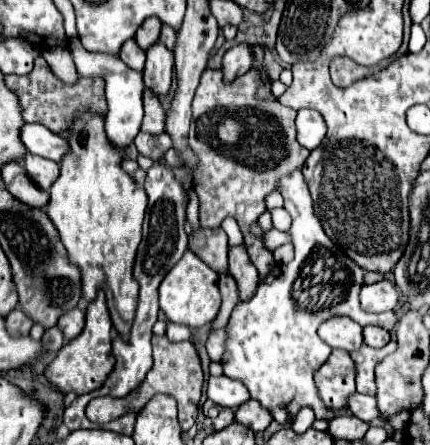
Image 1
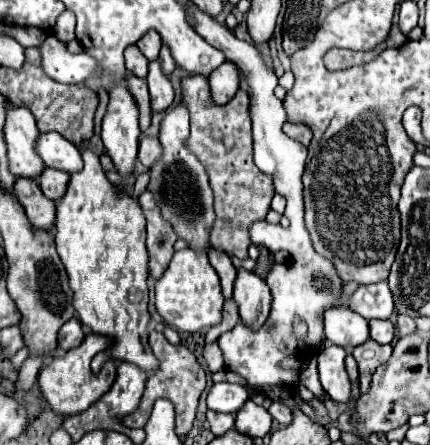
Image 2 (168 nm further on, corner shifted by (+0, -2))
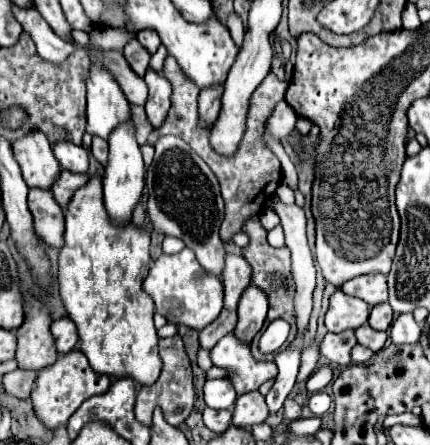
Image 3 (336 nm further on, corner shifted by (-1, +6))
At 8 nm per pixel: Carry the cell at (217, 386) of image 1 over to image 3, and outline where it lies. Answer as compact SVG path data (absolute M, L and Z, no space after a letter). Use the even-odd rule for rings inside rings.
M227 378L207 380L203 392L205 392L205 404L215 410L231 410L237 398L235 388L231 388Z

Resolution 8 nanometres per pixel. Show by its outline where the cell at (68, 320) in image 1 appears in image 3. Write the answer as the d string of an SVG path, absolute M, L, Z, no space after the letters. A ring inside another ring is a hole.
M63 316L63 318L55 320L55 322L51 324L51 334L53 334L53 338L55 338L55 348L57 348L59 356L71 352L71 350L77 346L77 340L79 340L77 328L75 328L75 324L71 322L69 316Z

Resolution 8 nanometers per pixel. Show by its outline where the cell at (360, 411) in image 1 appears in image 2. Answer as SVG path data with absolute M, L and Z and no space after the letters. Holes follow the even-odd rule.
M328 344L318 354L318 372L320 372L320 382L328 392L328 396L340 404L350 404L354 398L350 394L352 388L350 378L344 370L344 358L346 358L344 348Z

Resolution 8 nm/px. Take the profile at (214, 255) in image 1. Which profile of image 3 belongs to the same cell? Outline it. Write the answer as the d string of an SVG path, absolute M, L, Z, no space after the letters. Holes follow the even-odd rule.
M227 254L225 270L223 270L225 308L227 310L237 310L237 302L249 284L251 284L251 266L243 260L243 256Z

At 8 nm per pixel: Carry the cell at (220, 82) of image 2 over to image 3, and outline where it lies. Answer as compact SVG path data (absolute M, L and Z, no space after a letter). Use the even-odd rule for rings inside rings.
M205 88L199 94L199 128L211 128L219 116L221 110L221 92L219 88Z

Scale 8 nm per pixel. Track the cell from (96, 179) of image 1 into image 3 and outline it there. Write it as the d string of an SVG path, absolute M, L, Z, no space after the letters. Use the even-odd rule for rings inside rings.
M89 178L89 184L79 188L69 202L65 214L65 246L59 252L59 294L69 318L77 326L81 352L87 356L91 368L99 374L113 378L133 378L141 386L151 386L159 378L161 358L157 352L157 330L153 326L153 300L141 288L149 272L149 234L143 228L131 224L115 228L109 224L107 210L103 206L101 178Z

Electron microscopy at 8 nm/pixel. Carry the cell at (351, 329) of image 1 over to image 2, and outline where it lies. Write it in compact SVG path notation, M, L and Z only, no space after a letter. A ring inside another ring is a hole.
M344 306L330 308L326 312L324 332L326 332L326 340L330 344L342 346L346 350L356 348L370 338L368 336L368 322Z

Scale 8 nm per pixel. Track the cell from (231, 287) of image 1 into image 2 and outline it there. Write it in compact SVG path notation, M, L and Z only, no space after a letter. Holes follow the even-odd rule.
M230 298L230 300L224 302L224 308L222 308L222 322L216 324L216 326L212 326L212 328L208 330L208 334L206 334L206 342L214 342L214 340L218 340L220 334L228 332L228 330L234 328L238 322L240 322L238 306L236 306L234 300Z

